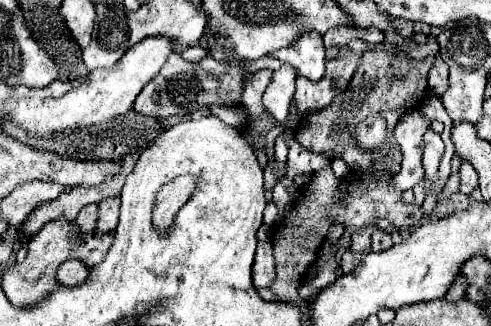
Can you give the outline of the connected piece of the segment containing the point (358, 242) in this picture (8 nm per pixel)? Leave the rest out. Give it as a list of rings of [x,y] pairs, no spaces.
[[[364,227],[364,229],[358,229],[354,235],[352,235],[352,243],[350,243],[350,251],[354,253],[360,253],[364,249],[370,249],[370,235],[372,235],[374,227]]]

